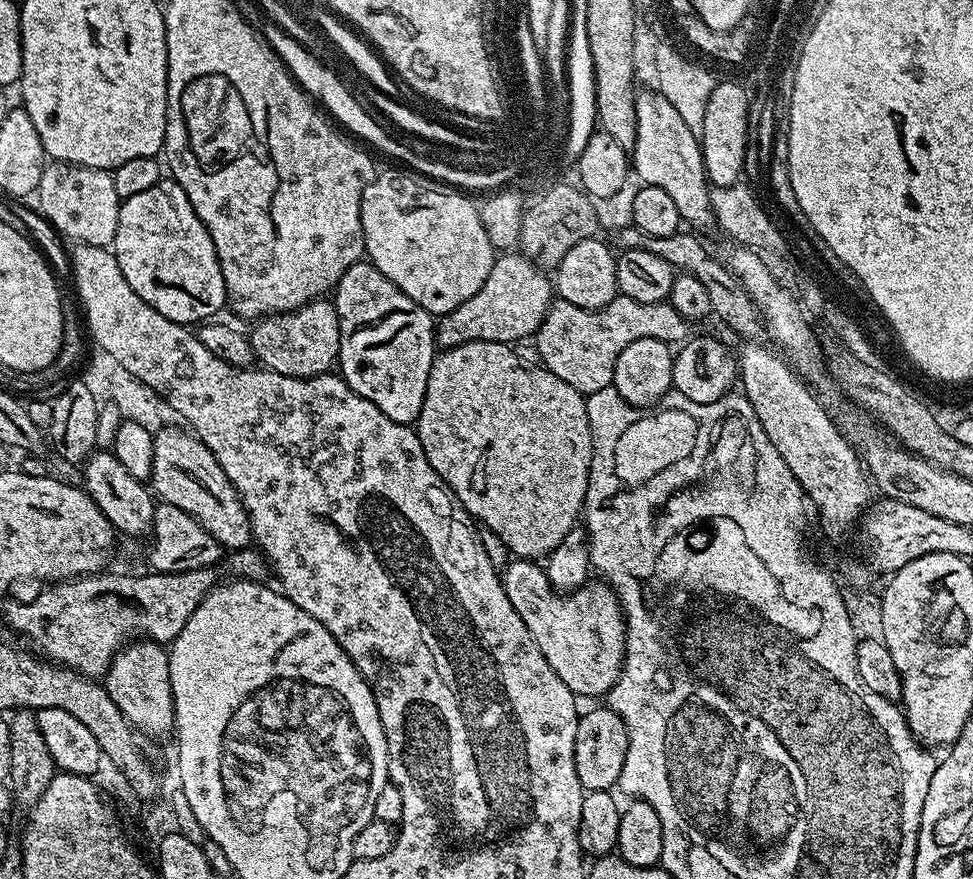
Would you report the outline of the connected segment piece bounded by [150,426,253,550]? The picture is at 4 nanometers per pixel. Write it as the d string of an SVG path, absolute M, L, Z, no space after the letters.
M163 426L154 432L152 441L154 442L154 466L152 467L152 478L150 488L153 493L163 503L170 506L178 506L178 510L186 510L195 518L202 527L220 544L221 549L235 550L237 548L247 548L253 543L252 527L250 518L244 509L244 503L240 501L240 495L234 490L230 478L226 478L226 470L218 466L218 458L210 454L210 450L195 436L187 427L169 428Z

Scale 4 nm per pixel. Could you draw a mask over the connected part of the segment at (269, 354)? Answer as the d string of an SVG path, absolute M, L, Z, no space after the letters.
M331 299L312 300L293 312L257 319L251 328L252 355L267 371L305 378L323 376L331 373L339 361L340 323Z

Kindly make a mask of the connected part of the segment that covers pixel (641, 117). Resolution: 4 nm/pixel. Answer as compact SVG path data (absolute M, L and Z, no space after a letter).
M640 90L636 93L636 141L630 149L631 171L634 173L635 179L636 176L640 179L641 185L653 184L658 186L658 190L666 190L666 194L670 194L670 198L678 206L681 221L689 229L700 230L696 228L713 227L712 194L708 176L704 173L700 141L690 132L690 126L686 126L682 114L678 114L678 110L674 110L674 106L670 106L670 102L666 102L664 95L658 90L651 91Z

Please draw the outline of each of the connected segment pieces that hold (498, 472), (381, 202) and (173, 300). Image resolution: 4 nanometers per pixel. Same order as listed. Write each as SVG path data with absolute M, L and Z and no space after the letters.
M496 340L462 342L462 346L443 349L430 366L430 378L426 382L426 398L422 402L422 410L416 419L414 431L416 437L422 442L422 450L426 450L426 462L434 466L438 478L447 482L450 490L458 498L460 505L468 511L473 521L494 530L494 534L498 534L498 538L506 542L509 553L513 557L536 562L539 561L539 556L541 559L547 557L549 552L553 552L558 542L562 542L562 538L566 538L566 534L570 534L570 530L577 527L581 519L592 461L592 431L585 393L574 390L570 382L562 382L562 378L558 378L558 374L554 374L549 368L543 366L527 368L516 357L516 350L515 347L499 344Z
M400 170L402 172L384 172L381 171L364 187L362 194L362 230L364 231L364 251L367 259L377 268L382 270L382 274L386 274L386 278L390 278L390 282L394 282L394 286L398 286L398 290L402 290L402 294L406 294L406 298L414 298L414 302L418 302L418 306L422 306L422 310L431 312L433 317L439 318L445 316L450 310L454 310L454 306L462 306L462 302L466 302L466 298L474 298L474 294L478 294L478 290L482 286L482 282L486 282L486 278L492 269L492 261L494 259L494 249L490 238L486 238L486 230L482 230L482 218L478 218L478 210L473 201L468 201L463 191L453 190L448 186L441 186L436 180L429 176L421 175L413 170Z
M161 178L150 190L121 203L114 251L126 282L134 286L134 294L170 322L196 326L219 317L220 307L228 303L214 242L194 214L186 190L171 178Z

